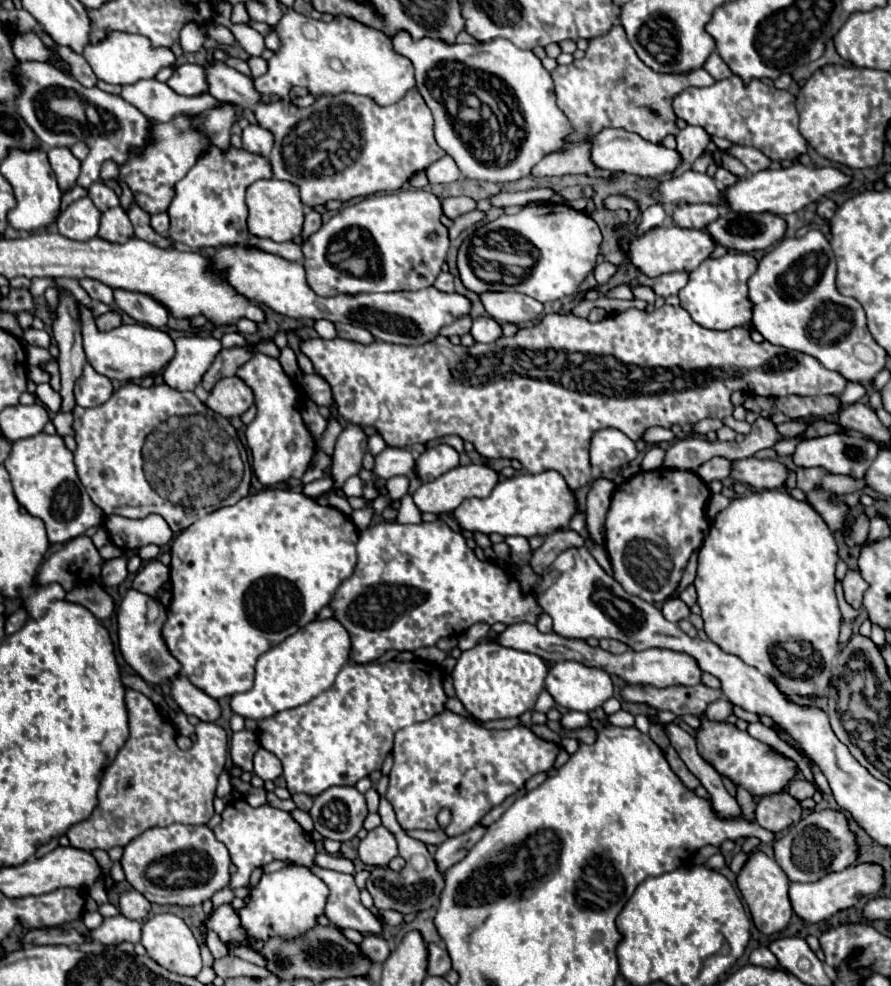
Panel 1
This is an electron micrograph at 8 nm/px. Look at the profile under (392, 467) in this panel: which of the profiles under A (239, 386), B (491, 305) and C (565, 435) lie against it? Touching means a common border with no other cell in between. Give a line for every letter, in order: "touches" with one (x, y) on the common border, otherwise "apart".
A: apart
B: apart
C: touches (398, 447)

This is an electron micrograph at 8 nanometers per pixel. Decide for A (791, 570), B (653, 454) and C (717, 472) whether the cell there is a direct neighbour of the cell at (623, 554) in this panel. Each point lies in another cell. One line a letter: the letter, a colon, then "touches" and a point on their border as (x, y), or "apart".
A: touches (706, 535)
B: touches (651, 470)
C: touches (701, 479)

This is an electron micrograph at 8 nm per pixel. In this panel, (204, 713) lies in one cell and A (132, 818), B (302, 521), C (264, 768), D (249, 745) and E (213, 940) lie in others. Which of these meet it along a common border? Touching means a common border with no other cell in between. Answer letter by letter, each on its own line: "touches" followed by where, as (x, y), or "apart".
A: touches (208, 721)
B: touches (198, 687)
C: apart
D: apart
E: apart

